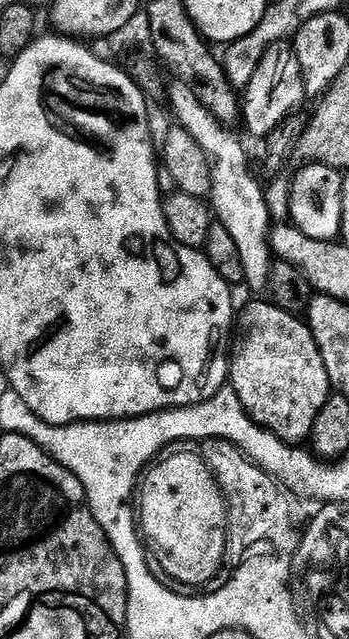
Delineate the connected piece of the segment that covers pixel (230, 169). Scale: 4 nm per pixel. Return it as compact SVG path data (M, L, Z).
M175 86L175 89L172 87L169 92L170 100L178 125L184 127L211 159L212 192L209 202L216 221L231 234L239 251L244 285L249 285L255 292L264 287L266 289L272 275L273 253L268 240L273 221L266 206L264 189L251 176L244 146L228 131L230 129L224 123L199 104L195 94L186 86Z

